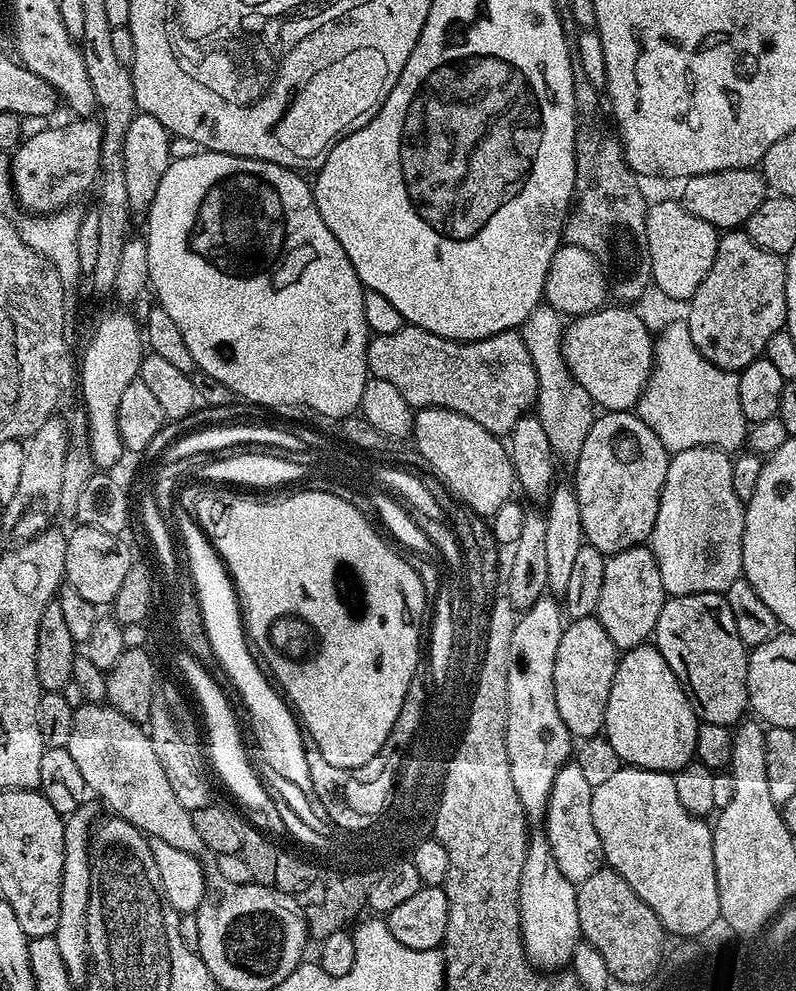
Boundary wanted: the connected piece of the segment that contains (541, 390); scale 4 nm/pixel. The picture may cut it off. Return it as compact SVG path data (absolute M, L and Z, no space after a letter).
M541 302L530 312L518 331L526 350L534 364L535 377L538 378L538 390L534 405L536 415L542 422L546 438L550 441L553 455L559 461L574 464L580 455L582 445L596 417L592 399L582 386L577 384L565 366L563 356L564 320L559 312L550 305Z

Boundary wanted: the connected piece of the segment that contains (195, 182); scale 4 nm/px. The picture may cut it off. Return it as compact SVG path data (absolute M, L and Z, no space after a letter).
M196 150L193 156L184 156L173 159L168 165L166 174L162 174L162 182L158 182L158 194L154 194L154 202L150 206L146 223L148 223L148 232L146 231L146 239L148 241L148 257L150 258L150 288L154 293L156 291L155 303L159 307L166 310L166 314L170 314L170 318L174 318L174 323L178 326L178 330L182 330L182 338L186 338L186 346L190 349L190 354L194 354L194 362L199 371L210 374L210 378L218 378L218 382L222 382L222 386L230 386L230 390L237 397L240 396L249 405L253 405L256 400L268 400L268 410L291 410L294 407L311 406L318 409L318 413L326 414L328 419L333 421L345 420L347 416L353 415L359 409L362 402L362 390L366 390L366 382L370 379L368 370L368 341L370 333L366 326L366 314L362 310L362 298L366 291L361 284L358 274L354 270L354 266L350 262L350 258L346 258L346 250L342 250L342 242L338 242L338 238L334 238L334 234L330 230L330 226L326 226L326 222L322 222L322 214L318 214L318 206L314 195L314 188L311 183L308 184L303 180L299 171L283 168L274 162L266 162L265 160L255 160L254 158L246 158L245 156L231 156L225 152L210 152L207 150Z

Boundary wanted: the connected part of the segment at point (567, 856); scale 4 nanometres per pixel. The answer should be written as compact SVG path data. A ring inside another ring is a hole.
M575 762L564 763L550 790L542 830L550 842L554 862L558 862L558 870L562 870L569 882L577 886L586 882L590 874L605 867L602 838L598 838L598 830L594 830L594 814L590 814L591 801L592 787L590 782L586 782L581 768Z

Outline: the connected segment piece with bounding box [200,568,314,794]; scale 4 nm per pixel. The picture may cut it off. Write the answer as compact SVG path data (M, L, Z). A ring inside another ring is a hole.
M227 568L218 574L216 608L206 604L206 606L200 606L200 609L206 626L206 634L210 638L210 646L214 646L217 662L226 670L226 674L230 674L230 678L234 678L234 686L238 686L238 690L242 694L243 707L247 708L248 715L252 717L252 720L260 720L260 736L264 736L266 762L275 772L282 774L282 778L294 782L294 786L298 786L298 790L302 790L306 794L311 793L312 784L314 785L314 773L309 770L306 762L306 750L303 749L304 732L293 709L286 703L285 697L274 687L273 681L269 679L265 669L258 663L257 657L246 639L238 593Z

